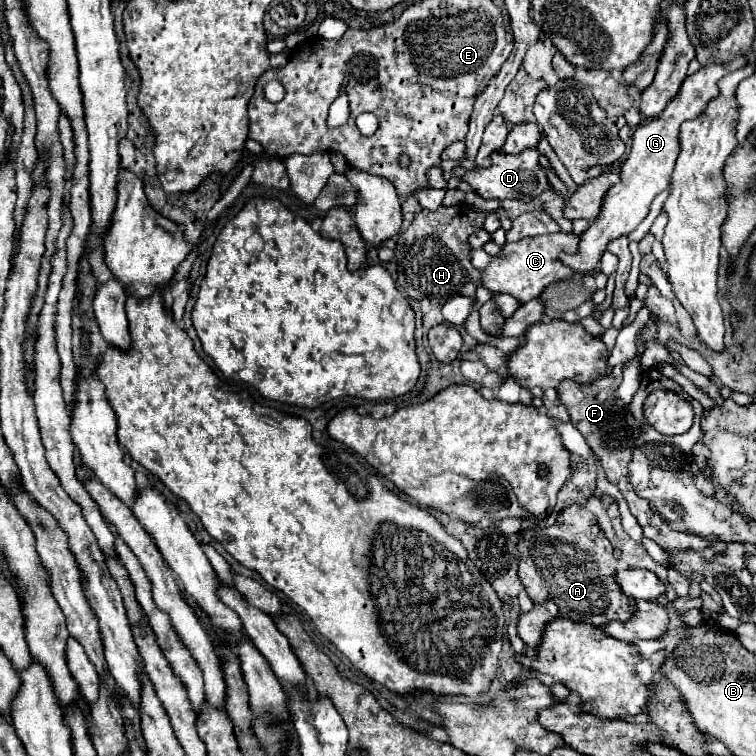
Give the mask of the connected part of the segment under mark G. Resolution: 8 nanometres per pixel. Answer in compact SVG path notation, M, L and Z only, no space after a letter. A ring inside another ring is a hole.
M738 55L738 57L730 59L728 63L708 63L708 67L700 67L696 73L686 77L678 95L668 103L668 107L664 109L664 113L658 119L642 123L634 131L630 155L622 163L622 169L620 169L620 183L616 183L612 189L608 189L608 193L602 199L600 215L594 221L590 221L588 229L582 235L578 235L580 241L578 241L576 253L560 253L560 261L566 267L572 267L572 271L578 273L580 277L590 275L592 271L598 271L600 259L602 259L608 243L618 239L620 235L632 233L640 225L640 221L648 215L652 199L670 185L672 167L676 165L676 155L680 153L680 141L678 141L680 125L684 121L690 121L690 119L696 119L698 115L702 115L704 107L708 107L708 103L712 99L716 99L716 95L720 95L718 81L724 75L728 75L730 71L736 71L746 65L748 65L748 59L740 59L740 55Z

